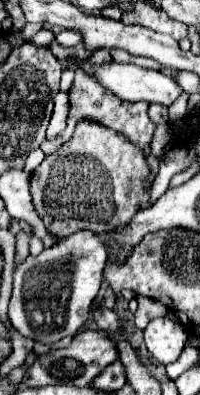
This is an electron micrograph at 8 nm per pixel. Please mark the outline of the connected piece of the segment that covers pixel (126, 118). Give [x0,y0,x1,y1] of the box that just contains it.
[40,68,156,154]

